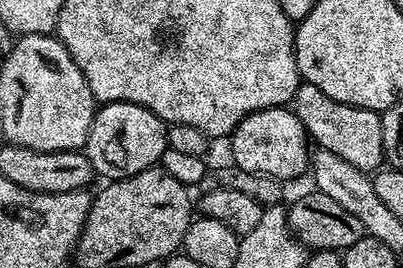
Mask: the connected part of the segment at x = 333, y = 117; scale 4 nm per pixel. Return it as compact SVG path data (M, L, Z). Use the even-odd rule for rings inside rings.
M306 82L300 83L289 107L301 122L301 126L305 126L308 137L318 147L337 154L337 158L345 158L349 166L357 166L357 170L368 174L384 167L383 143L381 142L383 118L380 113L368 108L354 108L337 102L329 98L329 94L324 94L319 87Z

